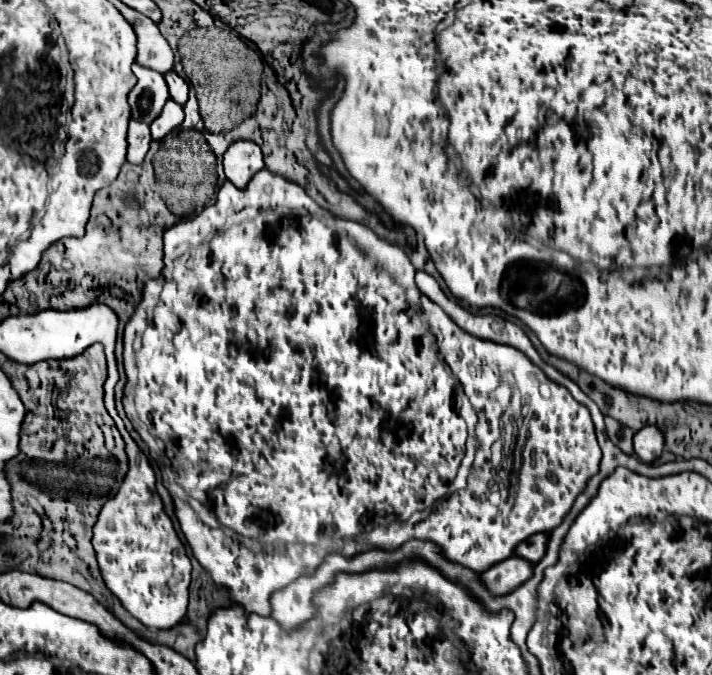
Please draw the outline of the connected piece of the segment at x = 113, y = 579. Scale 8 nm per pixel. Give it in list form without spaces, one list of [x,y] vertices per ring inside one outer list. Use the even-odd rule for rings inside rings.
[[[127,440],[127,444],[129,472],[119,492],[101,508],[93,530],[93,546],[101,576],[121,604],[147,628],[171,628],[187,612],[191,562],[157,494],[155,472],[147,456],[133,440]]]

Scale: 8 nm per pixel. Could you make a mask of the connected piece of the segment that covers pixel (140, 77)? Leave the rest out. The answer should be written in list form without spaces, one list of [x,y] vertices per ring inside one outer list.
[[[133,64],[133,74],[137,76],[137,84],[129,92],[131,118],[151,124],[169,100],[169,88],[165,84],[163,74],[151,68]]]

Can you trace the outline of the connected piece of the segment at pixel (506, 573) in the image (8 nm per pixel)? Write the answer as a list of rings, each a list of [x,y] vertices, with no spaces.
[[[511,556],[509,560],[503,560],[501,564],[495,564],[481,574],[493,594],[507,594],[529,580],[529,576],[533,576],[533,562],[521,556]]]

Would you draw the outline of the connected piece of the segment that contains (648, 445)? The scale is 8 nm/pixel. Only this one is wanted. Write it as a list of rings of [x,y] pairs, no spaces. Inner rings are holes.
[[[645,426],[641,432],[635,432],[633,448],[643,462],[655,462],[665,448],[665,436],[657,426]]]

